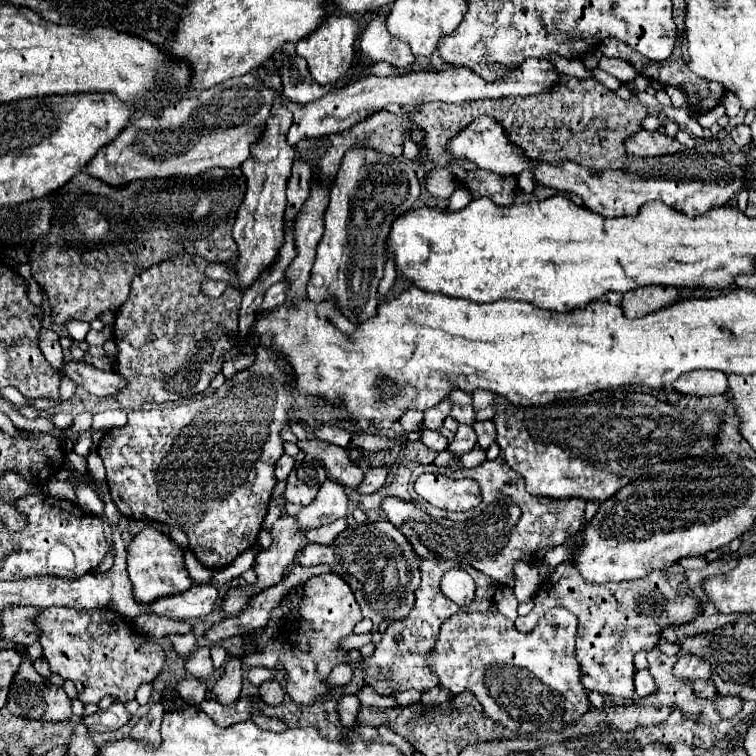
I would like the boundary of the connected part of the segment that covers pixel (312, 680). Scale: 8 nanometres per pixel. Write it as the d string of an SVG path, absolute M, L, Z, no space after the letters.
M333 572L313 576L305 582L305 594L299 602L299 618L289 622L289 632L281 630L275 638L267 642L267 646L249 656L241 656L247 668L263 666L275 670L275 664L281 662L285 668L285 690L299 704L313 704L327 696L335 686L327 684L325 678L337 664L345 664L349 652L339 646L339 642L353 634L355 624L363 618L361 608L355 602L355 596L349 584L341 576L333 576Z

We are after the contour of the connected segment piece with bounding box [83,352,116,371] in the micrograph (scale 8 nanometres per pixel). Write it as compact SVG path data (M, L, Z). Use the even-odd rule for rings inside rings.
M87 352L85 353L85 356L83 359L85 362L91 364L92 366L95 366L96 368L107 370L107 371L110 371L114 368L114 364L116 361L114 358L110 358L107 356L93 357Z

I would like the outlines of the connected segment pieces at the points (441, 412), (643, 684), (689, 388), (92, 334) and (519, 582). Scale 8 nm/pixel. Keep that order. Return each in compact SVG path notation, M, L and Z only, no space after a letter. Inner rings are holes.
M441 400L441 404L435 404L433 408L427 408L425 412L425 420L423 420L423 426L425 428L431 428L431 430L437 430L441 428L443 420L449 416L449 400Z
M647 668L635 670L635 692L637 692L637 696L643 698L643 696L651 694L653 690L655 690L655 682L653 682L649 670Z
M693 370L679 376L673 384L675 390L683 394L697 394L697 396L725 394L727 386L729 386L727 374L719 370Z
M103 328L103 332L95 332L95 330L89 330L89 334L87 334L85 342L87 342L89 346L103 346L103 342L105 342L105 340L109 340L111 336L113 336L111 328Z
M519 562L515 566L515 586L513 586L513 592L517 596L519 602L529 602L535 598L537 594L537 588L541 584L541 576L537 572L537 568L533 564L527 564L527 562Z

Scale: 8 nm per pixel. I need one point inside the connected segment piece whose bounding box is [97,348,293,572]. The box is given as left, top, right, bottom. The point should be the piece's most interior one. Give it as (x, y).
(206, 465)

